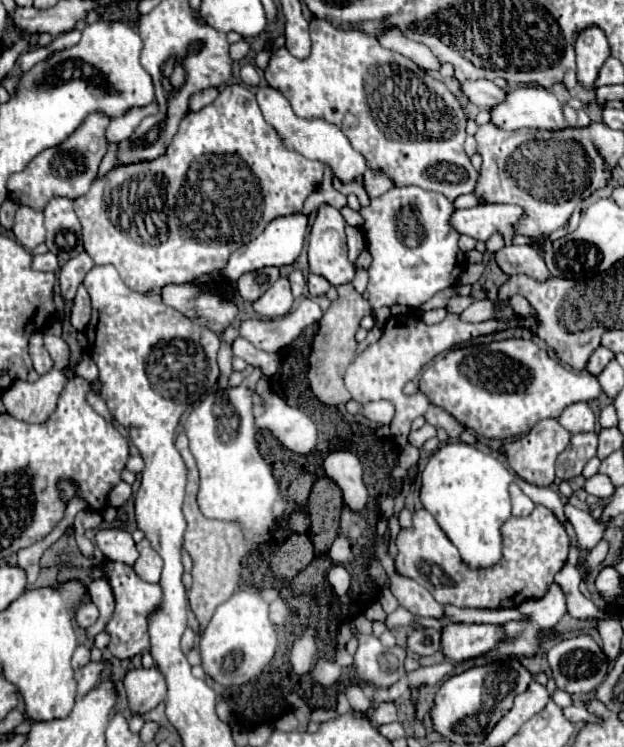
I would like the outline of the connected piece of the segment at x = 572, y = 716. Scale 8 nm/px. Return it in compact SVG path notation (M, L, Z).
M571 705L571 707L563 709L563 713L573 723L581 723L581 721L585 721L585 723L601 723L601 717L589 713L587 707L575 707L575 705Z

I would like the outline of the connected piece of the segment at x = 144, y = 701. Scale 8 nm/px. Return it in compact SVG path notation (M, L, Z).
M157 665L149 669L131 669L123 683L129 697L129 709L133 713L149 713L167 697L167 683Z

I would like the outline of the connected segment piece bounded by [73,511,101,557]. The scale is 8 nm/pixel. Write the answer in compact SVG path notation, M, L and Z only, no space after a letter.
M81 511L81 513L77 513L77 517L75 517L75 523L73 523L73 527L75 527L75 539L78 547L85 547L87 549L87 555L91 557L91 551L89 551L89 547L94 547L94 544L90 540L85 540L85 531L87 529L95 529L95 527L99 527L101 525L101 515L99 513L93 513L93 511Z

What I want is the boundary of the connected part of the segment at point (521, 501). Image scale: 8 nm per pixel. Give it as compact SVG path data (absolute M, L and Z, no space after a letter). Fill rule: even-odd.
M517 483L509 485L509 493L511 493L511 503L513 503L513 515L515 517L525 517L533 511L535 503L521 491L521 487Z

